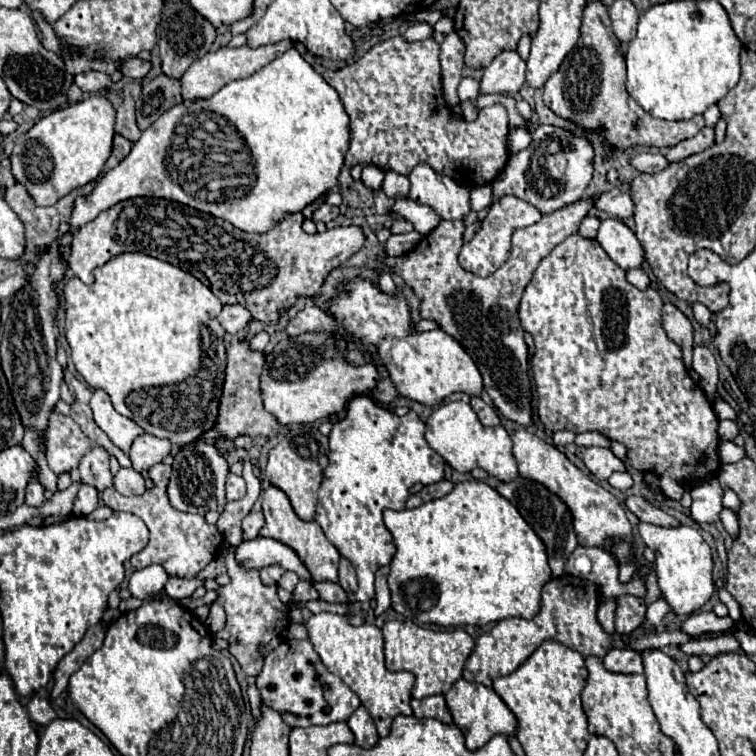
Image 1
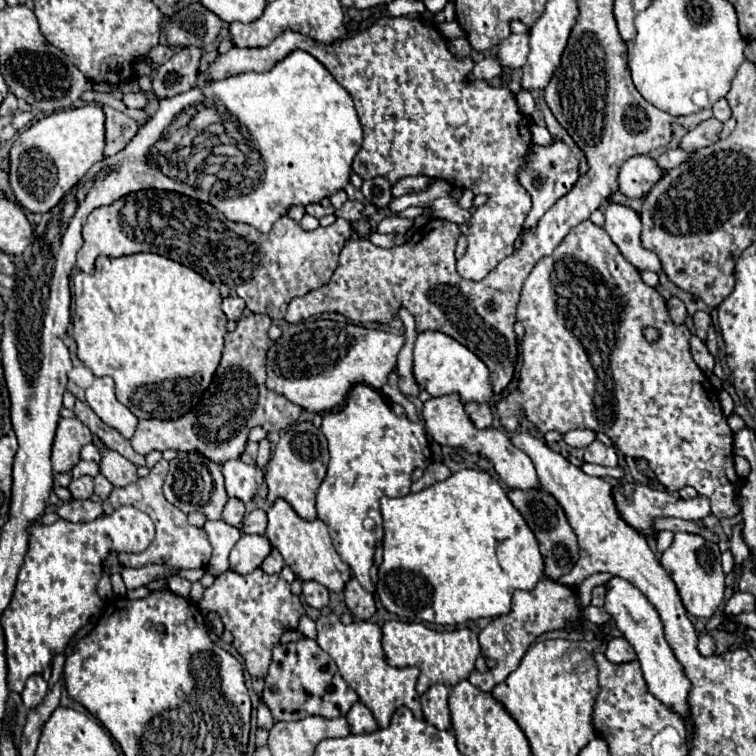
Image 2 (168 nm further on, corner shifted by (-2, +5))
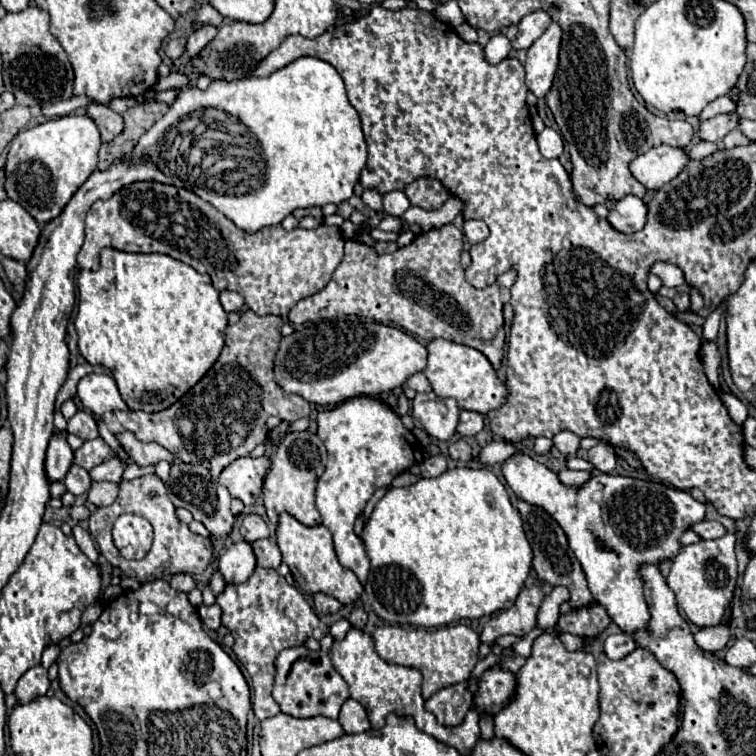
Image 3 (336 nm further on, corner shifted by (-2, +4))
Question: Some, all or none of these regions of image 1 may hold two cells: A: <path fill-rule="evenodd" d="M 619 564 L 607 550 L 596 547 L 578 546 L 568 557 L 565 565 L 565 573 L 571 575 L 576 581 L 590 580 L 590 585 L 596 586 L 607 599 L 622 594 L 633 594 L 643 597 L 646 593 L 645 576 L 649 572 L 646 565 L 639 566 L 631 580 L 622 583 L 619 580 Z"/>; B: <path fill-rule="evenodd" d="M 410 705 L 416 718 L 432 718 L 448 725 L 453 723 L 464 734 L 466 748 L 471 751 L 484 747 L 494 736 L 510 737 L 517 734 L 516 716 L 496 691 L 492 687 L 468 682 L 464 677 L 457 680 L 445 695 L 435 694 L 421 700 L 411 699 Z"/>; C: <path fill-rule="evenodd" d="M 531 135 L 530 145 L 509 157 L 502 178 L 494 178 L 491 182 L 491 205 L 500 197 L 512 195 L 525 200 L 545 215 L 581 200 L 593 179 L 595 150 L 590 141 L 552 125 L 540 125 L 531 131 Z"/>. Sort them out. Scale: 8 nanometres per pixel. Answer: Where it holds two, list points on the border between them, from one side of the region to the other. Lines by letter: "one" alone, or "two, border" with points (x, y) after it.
A: one
B: two, border (445, 695), (444, 701), (453, 722)
C: one

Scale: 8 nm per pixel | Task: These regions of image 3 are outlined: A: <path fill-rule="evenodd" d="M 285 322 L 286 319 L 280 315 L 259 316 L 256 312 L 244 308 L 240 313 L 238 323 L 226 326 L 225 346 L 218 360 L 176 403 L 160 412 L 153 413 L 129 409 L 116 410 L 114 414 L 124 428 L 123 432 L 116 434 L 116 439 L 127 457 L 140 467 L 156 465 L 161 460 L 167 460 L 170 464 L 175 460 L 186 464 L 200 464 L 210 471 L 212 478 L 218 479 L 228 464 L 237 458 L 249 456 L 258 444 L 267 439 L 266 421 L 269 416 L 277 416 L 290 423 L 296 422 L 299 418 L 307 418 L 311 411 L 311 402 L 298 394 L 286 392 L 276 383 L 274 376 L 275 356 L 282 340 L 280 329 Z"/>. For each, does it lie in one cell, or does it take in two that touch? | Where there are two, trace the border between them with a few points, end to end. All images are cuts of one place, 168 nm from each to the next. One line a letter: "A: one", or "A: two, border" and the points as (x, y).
A: two, border (124, 429), (131, 431), (142, 441), (155, 441), (159, 443), (176, 459)

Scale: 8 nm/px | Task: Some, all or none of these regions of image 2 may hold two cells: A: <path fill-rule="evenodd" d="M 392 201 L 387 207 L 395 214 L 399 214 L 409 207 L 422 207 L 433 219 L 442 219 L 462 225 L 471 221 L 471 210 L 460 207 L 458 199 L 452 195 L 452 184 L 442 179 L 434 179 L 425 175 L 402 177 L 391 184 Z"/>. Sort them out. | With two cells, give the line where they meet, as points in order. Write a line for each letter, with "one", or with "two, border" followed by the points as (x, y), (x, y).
A: two, border (430, 178), (425, 188), (415, 192), (407, 192), (393, 198)

